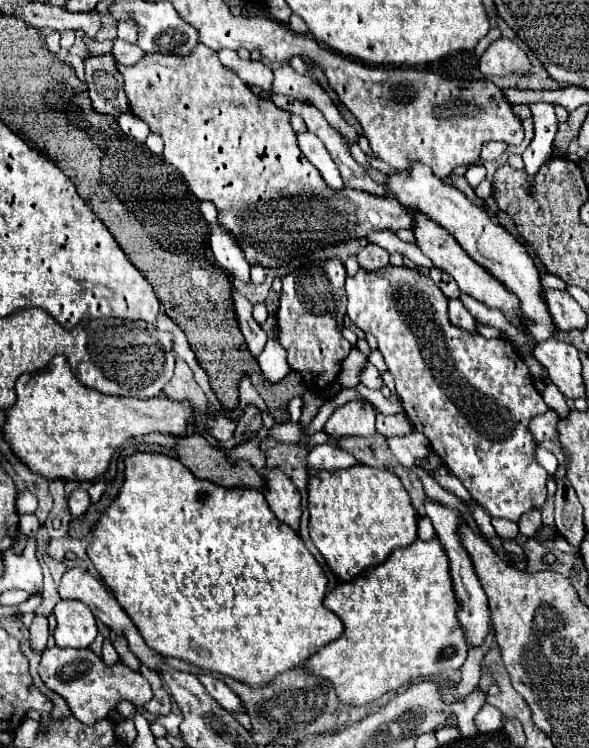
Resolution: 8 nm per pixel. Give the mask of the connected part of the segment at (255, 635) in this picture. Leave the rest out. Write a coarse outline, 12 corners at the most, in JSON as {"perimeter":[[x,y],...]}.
{"perimeter":[[158,453],[86,553],[162,657],[260,687],[342,635],[262,491]]}

